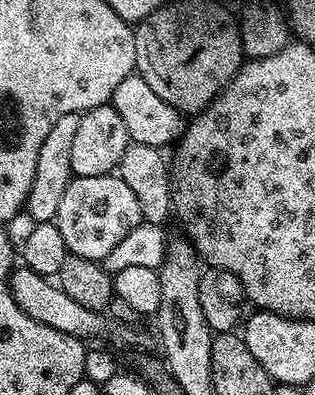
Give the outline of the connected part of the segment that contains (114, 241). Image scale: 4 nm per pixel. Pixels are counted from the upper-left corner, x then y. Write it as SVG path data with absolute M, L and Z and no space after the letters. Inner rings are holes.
M117 174L74 176L68 190L64 190L64 198L60 198L56 223L60 234L64 234L69 255L100 262L112 254L112 249L122 241L124 234L143 223L143 218L136 194L128 190L128 185Z

